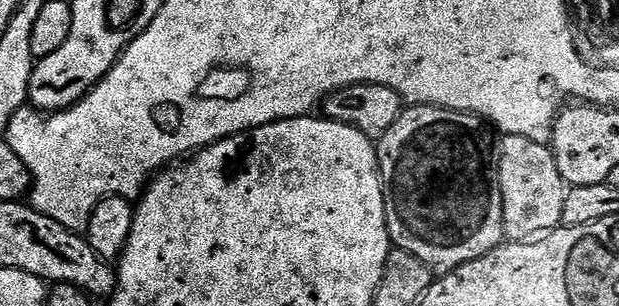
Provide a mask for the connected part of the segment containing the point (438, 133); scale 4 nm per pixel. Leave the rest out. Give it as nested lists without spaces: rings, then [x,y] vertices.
[[[412,105],[404,108],[403,114],[397,119],[397,123],[393,123],[393,127],[389,127],[389,131],[385,131],[385,135],[378,138],[377,152],[379,155],[379,177],[383,180],[383,198],[385,199],[385,215],[387,216],[387,230],[391,236],[391,244],[394,248],[409,251],[409,255],[417,255],[417,259],[421,259],[421,263],[425,263],[432,271],[446,271],[448,269],[456,269],[465,263],[469,263],[473,259],[481,259],[481,255],[491,253],[498,245],[504,244],[503,236],[503,204],[501,203],[501,187],[497,176],[497,133],[488,122],[481,117],[476,117],[473,113],[458,113],[456,109],[439,109],[435,105]]]

